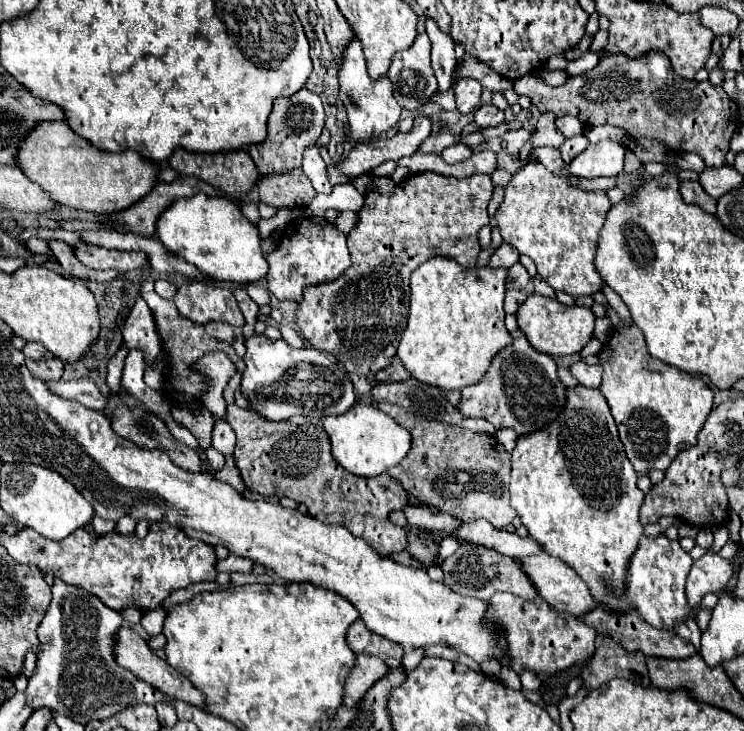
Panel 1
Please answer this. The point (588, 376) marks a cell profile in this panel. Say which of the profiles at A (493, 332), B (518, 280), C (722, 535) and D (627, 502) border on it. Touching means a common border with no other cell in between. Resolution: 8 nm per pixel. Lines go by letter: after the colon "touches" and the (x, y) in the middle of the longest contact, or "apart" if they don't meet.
A: apart
B: apart
C: apart
D: touches (587, 386)

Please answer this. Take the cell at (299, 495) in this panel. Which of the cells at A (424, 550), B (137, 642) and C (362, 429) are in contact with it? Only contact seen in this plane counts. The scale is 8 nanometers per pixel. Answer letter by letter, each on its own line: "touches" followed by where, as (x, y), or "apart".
A: touches (405, 538)
B: apart
C: touches (338, 462)

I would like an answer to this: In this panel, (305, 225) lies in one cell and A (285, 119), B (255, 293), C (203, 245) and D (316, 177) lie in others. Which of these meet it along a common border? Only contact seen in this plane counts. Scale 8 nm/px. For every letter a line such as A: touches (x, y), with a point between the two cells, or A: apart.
A: apart
B: touches (268, 290)
C: touches (267, 268)
D: apart

